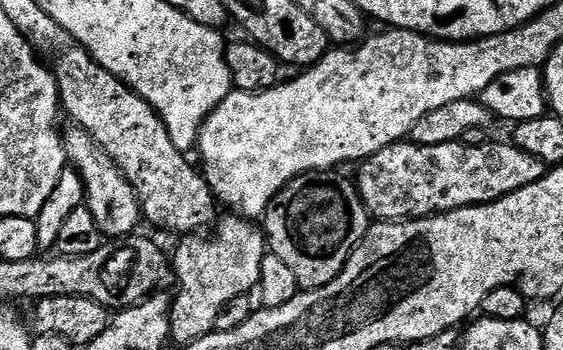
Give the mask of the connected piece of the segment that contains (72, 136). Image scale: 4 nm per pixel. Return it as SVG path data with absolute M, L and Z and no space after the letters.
M74 125L68 128L68 131L66 128L62 132L63 148L70 166L83 178L85 205L89 213L93 213L93 221L97 221L105 237L130 237L136 234L138 227L135 226L141 223L141 212L133 185L129 185L109 153L105 153L105 149L101 149L101 145L97 145L97 141L85 133L85 129Z

